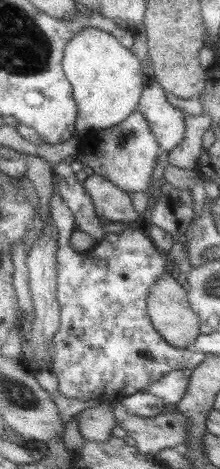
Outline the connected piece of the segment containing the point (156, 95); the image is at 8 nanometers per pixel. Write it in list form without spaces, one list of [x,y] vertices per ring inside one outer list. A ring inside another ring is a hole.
[[[154,80],[143,86],[136,109],[143,114],[161,151],[171,151],[181,143],[185,133],[183,112],[165,99],[166,92]]]

